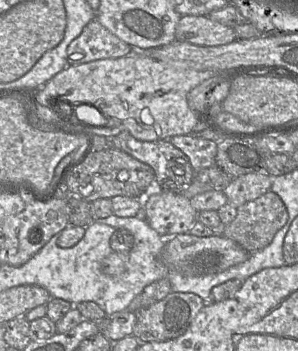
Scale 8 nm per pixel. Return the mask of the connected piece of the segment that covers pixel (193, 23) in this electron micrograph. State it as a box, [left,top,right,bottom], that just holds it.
[175,16,236,46]

